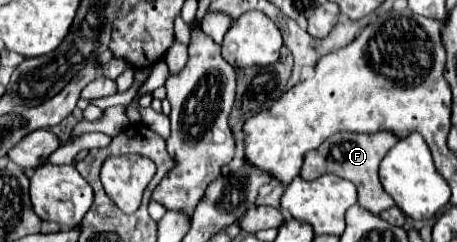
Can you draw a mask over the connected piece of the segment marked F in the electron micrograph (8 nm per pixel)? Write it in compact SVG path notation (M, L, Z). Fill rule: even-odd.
M339 132L327 138L317 150L311 150L303 158L301 176L305 180L315 180L323 174L337 174L341 178L351 180L357 186L359 192L359 204L367 208L373 214L379 214L387 208L391 208L395 202L393 198L383 190L377 170L383 156L397 144L397 138L391 132L379 132L379 134L355 134L355 132Z

